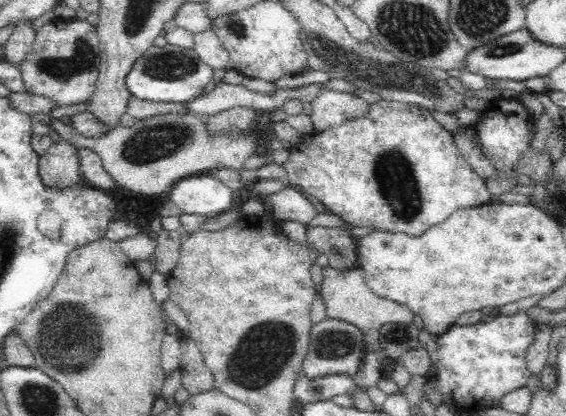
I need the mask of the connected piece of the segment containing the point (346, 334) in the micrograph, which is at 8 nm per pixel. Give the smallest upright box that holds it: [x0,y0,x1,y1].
[303,317,367,377]

